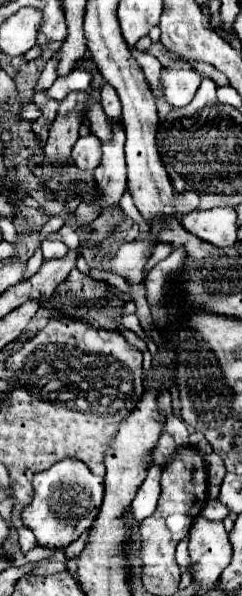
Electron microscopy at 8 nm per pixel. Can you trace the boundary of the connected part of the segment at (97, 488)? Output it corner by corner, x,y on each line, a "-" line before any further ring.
65,459
33,477
31,503
23,507
19,519
33,531
43,549
63,549
77,541
95,521
103,501
103,477
95,477
81,461

